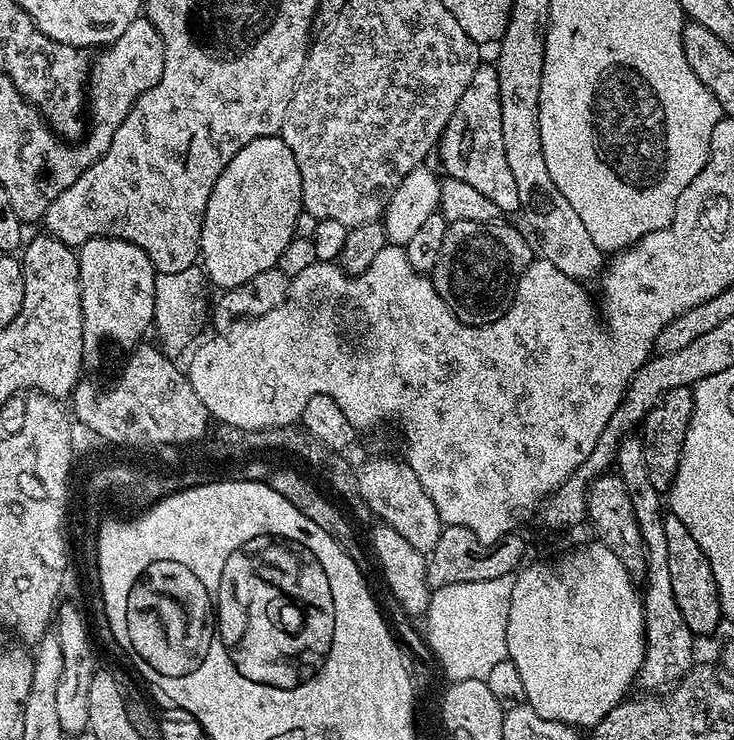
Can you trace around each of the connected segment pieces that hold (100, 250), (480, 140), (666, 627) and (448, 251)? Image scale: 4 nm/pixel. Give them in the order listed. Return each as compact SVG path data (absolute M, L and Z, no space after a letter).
M99 236L90 238L78 249L80 258L80 297L82 298L82 354L85 365L92 366L100 360L107 344L117 344L131 350L145 339L144 331L153 327L154 286L158 275L150 258L138 246L125 240Z
M481 63L474 78L470 78L470 86L466 86L466 94L458 98L458 106L454 106L454 114L450 114L450 122L446 122L440 135L438 156L439 152L440 160L448 171L445 173L451 179L476 187L500 208L501 213L520 212L514 174L502 147L502 102L498 98L498 74L491 63Z
M629 434L624 437L623 440L620 441L620 445L616 447L616 458L614 461L614 468L615 471L619 474L619 476L622 478L622 482L626 482L626 494L630 494L630 502L634 506L634 518L638 518L638 530L642 534L642 542L644 543L644 557L646 558L646 566L644 567L644 578L642 581L642 603L644 606L644 661L642 662L642 666L640 667L640 675L638 677L638 684L639 687L644 687L644 690L664 690L667 689L669 686L679 682L681 678L692 669L693 663L694 663L694 657L692 657L692 643L694 643L694 637L692 634L692 631L690 630L690 626L686 626L686 621L682 619L682 610L678 610L678 602L674 602L674 590L670 587L670 565L666 562L666 530L664 529L664 517L666 515L666 504L665 501L662 499L662 493L658 490L654 490L653 484L650 483L650 474L646 470L646 450L644 449L644 441L641 439L639 435L636 434Z
M454 220L446 230L442 254L438 257L438 266L434 266L430 273L430 279L442 302L446 302L464 324L482 326L504 319L516 297L520 275L532 265L534 248L528 245L529 237L504 223Z

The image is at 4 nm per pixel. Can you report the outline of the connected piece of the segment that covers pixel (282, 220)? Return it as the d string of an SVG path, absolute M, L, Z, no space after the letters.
M279 135L254 138L254 142L242 146L242 150L238 150L238 154L234 154L230 166L226 166L226 170L222 170L222 178L218 178L218 182L214 182L214 194L210 194L210 202L206 202L206 218L202 222L202 238L200 239L200 260L205 277L213 285L216 283L217 289L223 290L242 286L242 282L250 282L250 278L254 278L254 274L262 274L262 270L276 267L278 258L282 258L282 250L286 250L286 242L290 242L296 235L296 219L303 207L302 178L298 170L298 162L294 162L294 154L290 154L290 146L286 146L286 142L280 139Z

